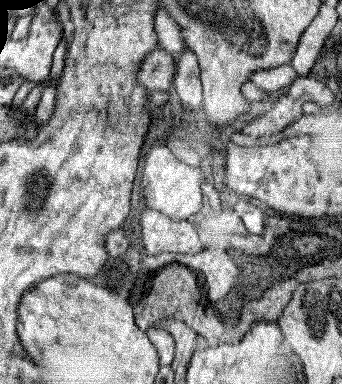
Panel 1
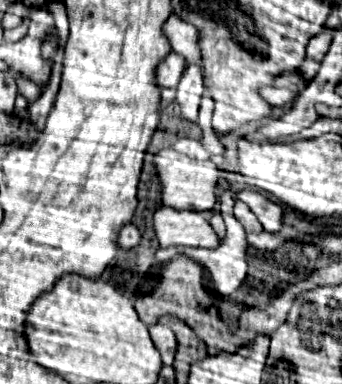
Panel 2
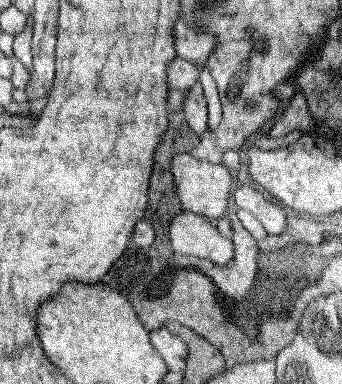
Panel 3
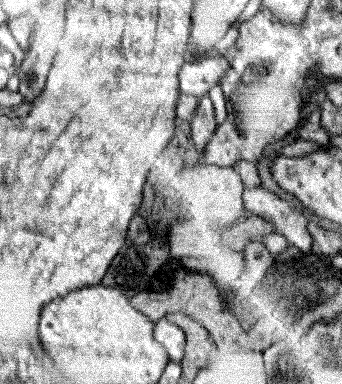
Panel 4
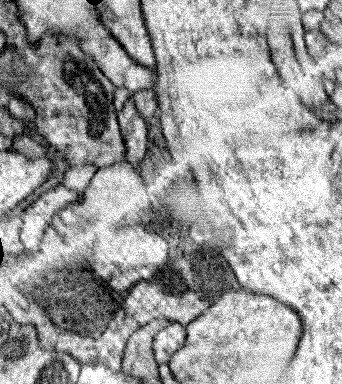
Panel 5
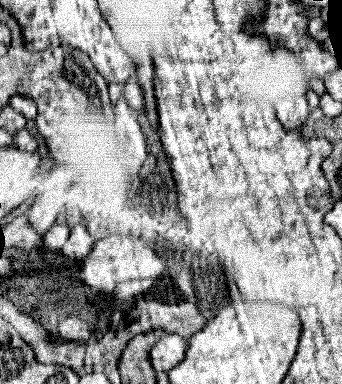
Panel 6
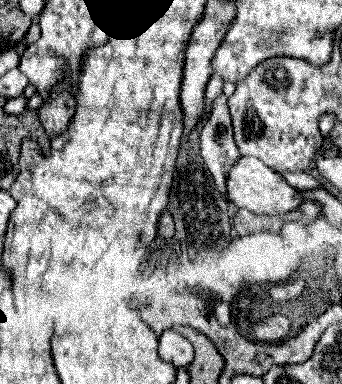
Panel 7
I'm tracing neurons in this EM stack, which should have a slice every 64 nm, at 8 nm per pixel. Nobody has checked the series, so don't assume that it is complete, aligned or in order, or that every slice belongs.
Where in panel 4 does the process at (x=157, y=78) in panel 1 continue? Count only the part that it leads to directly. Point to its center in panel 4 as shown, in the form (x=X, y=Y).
(x=195, y=79)

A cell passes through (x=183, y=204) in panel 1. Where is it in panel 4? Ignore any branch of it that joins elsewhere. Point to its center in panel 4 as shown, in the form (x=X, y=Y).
(x=215, y=192)

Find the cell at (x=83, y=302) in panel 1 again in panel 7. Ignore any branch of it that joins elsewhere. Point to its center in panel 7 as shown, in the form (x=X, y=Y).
(x=101, y=356)

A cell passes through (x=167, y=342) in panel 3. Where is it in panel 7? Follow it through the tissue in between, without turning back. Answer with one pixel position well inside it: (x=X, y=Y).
(x=172, y=347)

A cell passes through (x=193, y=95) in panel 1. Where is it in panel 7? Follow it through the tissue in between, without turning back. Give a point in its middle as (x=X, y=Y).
(x=219, y=150)

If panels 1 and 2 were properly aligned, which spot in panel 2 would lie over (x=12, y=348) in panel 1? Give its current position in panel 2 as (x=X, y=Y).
(x=15, y=349)

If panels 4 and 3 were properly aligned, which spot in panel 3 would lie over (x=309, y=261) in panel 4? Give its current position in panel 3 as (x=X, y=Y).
(x=300, y=249)

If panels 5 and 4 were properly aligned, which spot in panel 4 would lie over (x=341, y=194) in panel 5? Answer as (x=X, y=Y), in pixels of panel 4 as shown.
(x=3, y=192)

